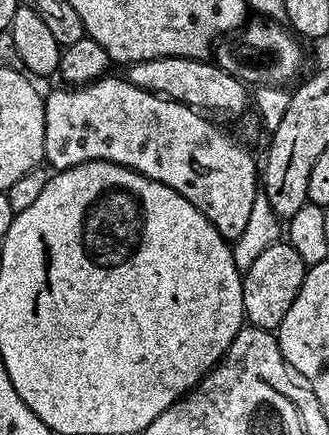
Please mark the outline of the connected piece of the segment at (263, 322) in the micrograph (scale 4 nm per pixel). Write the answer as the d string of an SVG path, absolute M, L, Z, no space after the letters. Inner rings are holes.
M277 242L269 246L247 272L242 273L243 281L243 315L246 323L252 328L260 328L266 332L275 332L281 322L285 322L285 314L289 314L289 306L297 298L301 286L305 282L308 264L301 262L301 254L293 250L286 242Z

